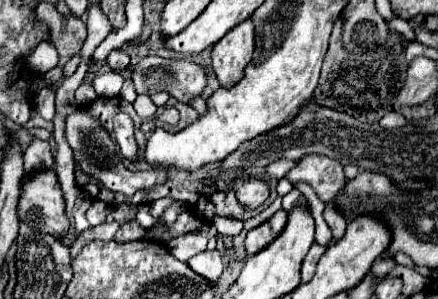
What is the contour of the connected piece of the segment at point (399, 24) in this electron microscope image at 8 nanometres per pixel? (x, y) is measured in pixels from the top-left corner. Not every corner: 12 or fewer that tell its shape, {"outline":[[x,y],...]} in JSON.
{"outline":[[396,16],[387,21],[390,30],[415,41],[415,34],[407,20]]}

